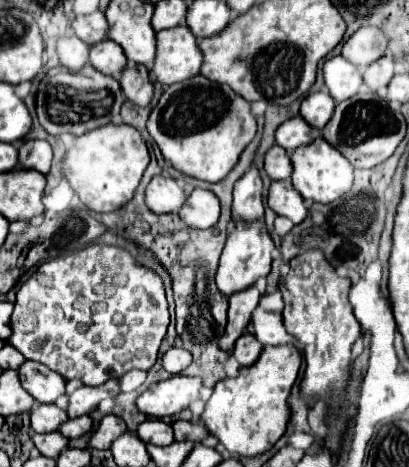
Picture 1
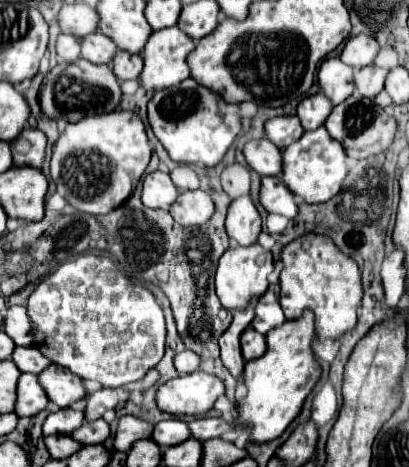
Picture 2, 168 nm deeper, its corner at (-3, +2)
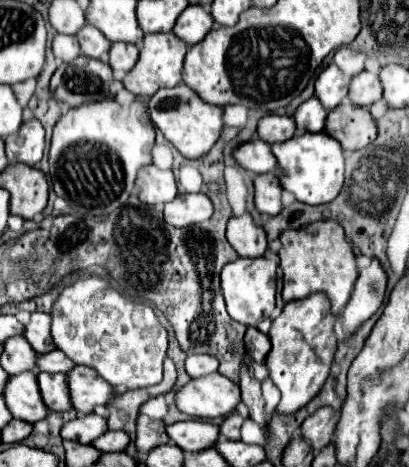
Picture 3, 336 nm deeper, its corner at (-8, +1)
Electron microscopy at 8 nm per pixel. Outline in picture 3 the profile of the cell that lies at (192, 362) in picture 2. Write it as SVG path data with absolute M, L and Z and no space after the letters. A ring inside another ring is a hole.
M190 355L186 359L186 371L192 379L198 379L198 377L204 377L204 375L210 375L210 373L216 373L218 371L218 359L212 357L212 355Z

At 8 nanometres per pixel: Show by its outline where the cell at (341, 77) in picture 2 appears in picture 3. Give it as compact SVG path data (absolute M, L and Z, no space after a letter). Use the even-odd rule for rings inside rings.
M330 63L314 83L314 97L320 99L320 103L326 107L326 111L334 109L346 99L350 77L346 77L334 63Z

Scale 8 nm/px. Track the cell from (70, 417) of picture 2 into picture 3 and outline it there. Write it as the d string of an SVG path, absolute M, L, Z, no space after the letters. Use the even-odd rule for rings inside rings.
M90 413L82 419L74 419L74 421L66 423L62 429L62 437L76 441L76 443L82 443L82 445L90 445L92 441L96 441L106 431L108 431L106 419L96 415L96 413Z

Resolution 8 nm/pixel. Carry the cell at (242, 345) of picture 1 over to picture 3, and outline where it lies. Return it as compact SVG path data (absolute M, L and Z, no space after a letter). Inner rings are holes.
M248 327L246 335L244 335L244 345L246 345L246 353L252 361L256 363L264 363L268 353L270 353L270 339L268 335L260 333L256 327Z

